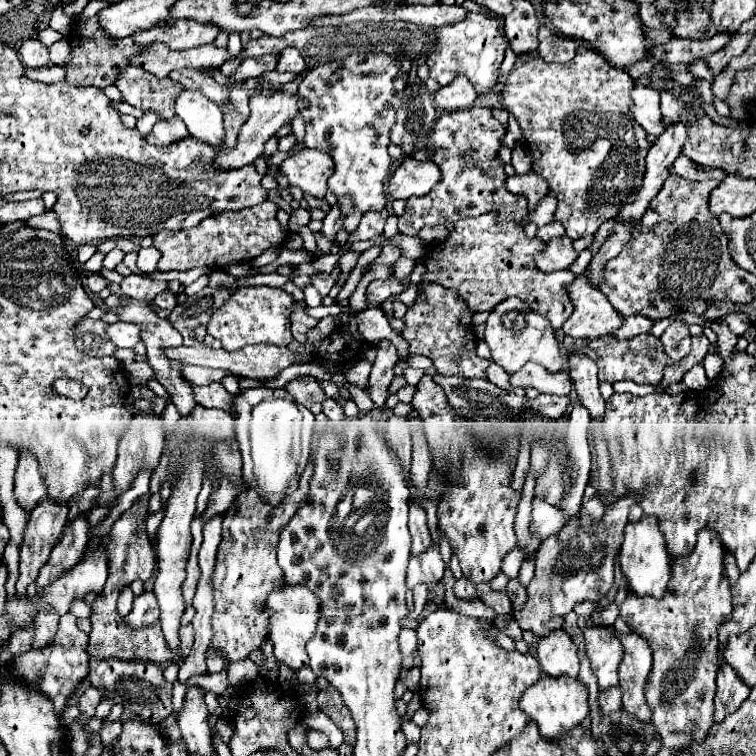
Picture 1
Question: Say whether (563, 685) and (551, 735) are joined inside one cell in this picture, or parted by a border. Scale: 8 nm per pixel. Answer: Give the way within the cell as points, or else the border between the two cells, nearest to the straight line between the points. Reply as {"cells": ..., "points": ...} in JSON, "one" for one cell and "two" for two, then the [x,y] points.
{"cells":"one","points":[[552,722]]}

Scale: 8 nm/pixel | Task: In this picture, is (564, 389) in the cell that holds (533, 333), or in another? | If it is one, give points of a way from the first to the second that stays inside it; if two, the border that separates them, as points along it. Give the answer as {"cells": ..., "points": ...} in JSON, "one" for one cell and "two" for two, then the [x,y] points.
{"cells":"two","points":[[510,374],[517,373],[529,362],[540,364],[550,373],[559,373],[565,369]]}

